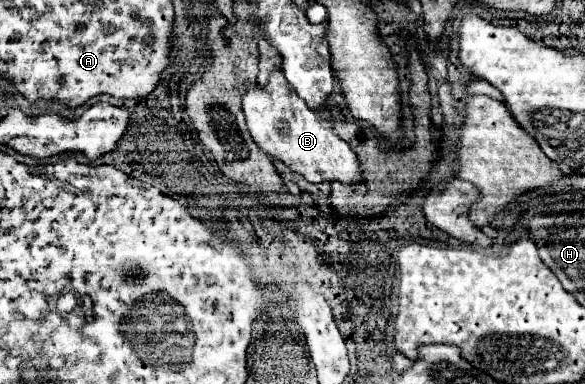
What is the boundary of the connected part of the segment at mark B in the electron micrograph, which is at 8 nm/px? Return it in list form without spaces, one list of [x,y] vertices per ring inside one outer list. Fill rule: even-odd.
[[[281,68],[269,72],[265,86],[247,84],[247,90],[241,92],[241,104],[247,128],[257,146],[269,156],[285,162],[293,172],[303,174],[309,182],[339,180],[351,184],[361,180],[359,160],[351,146],[327,126],[321,112],[311,110],[305,100],[297,96],[287,84]]]

